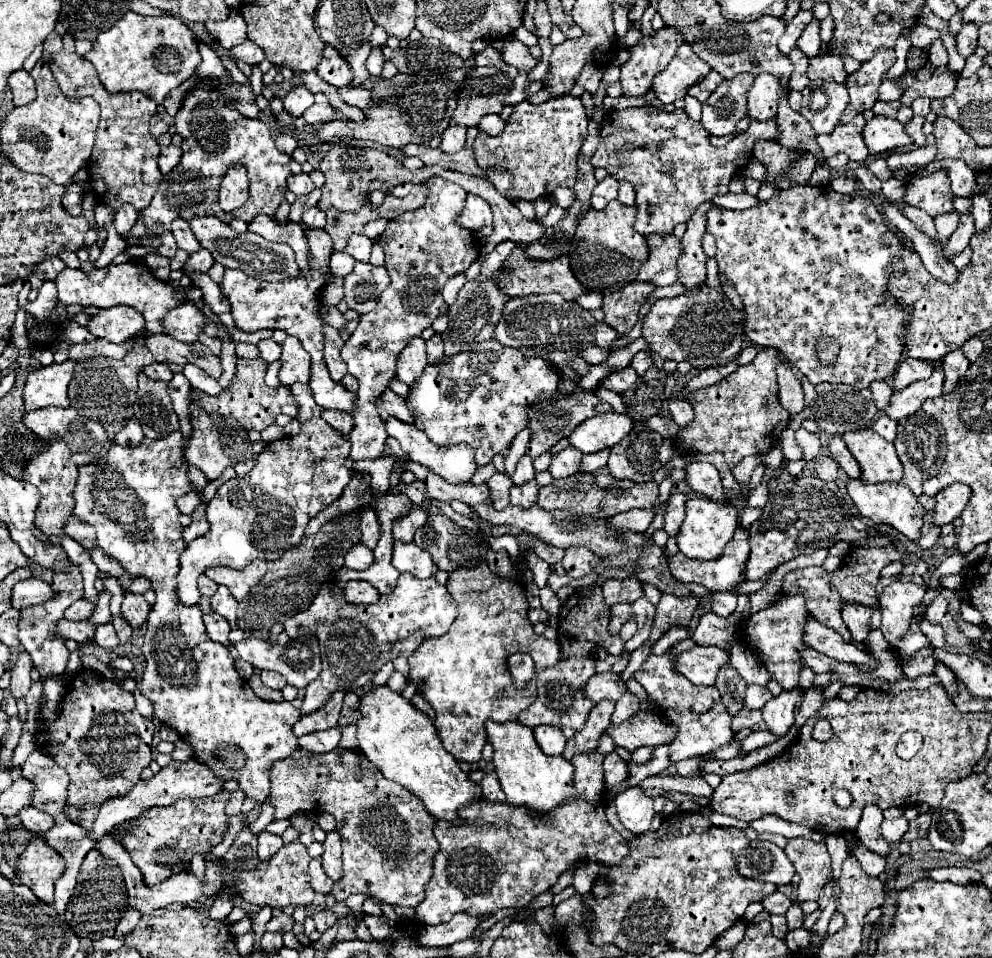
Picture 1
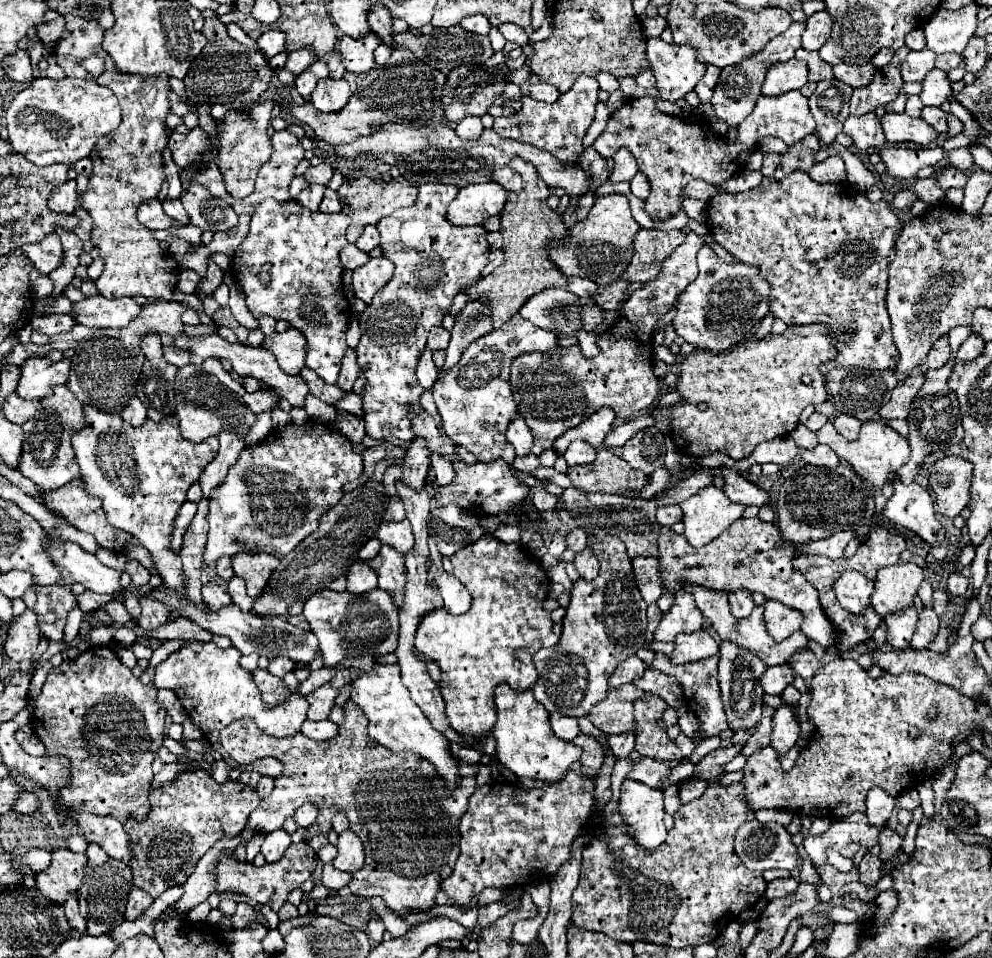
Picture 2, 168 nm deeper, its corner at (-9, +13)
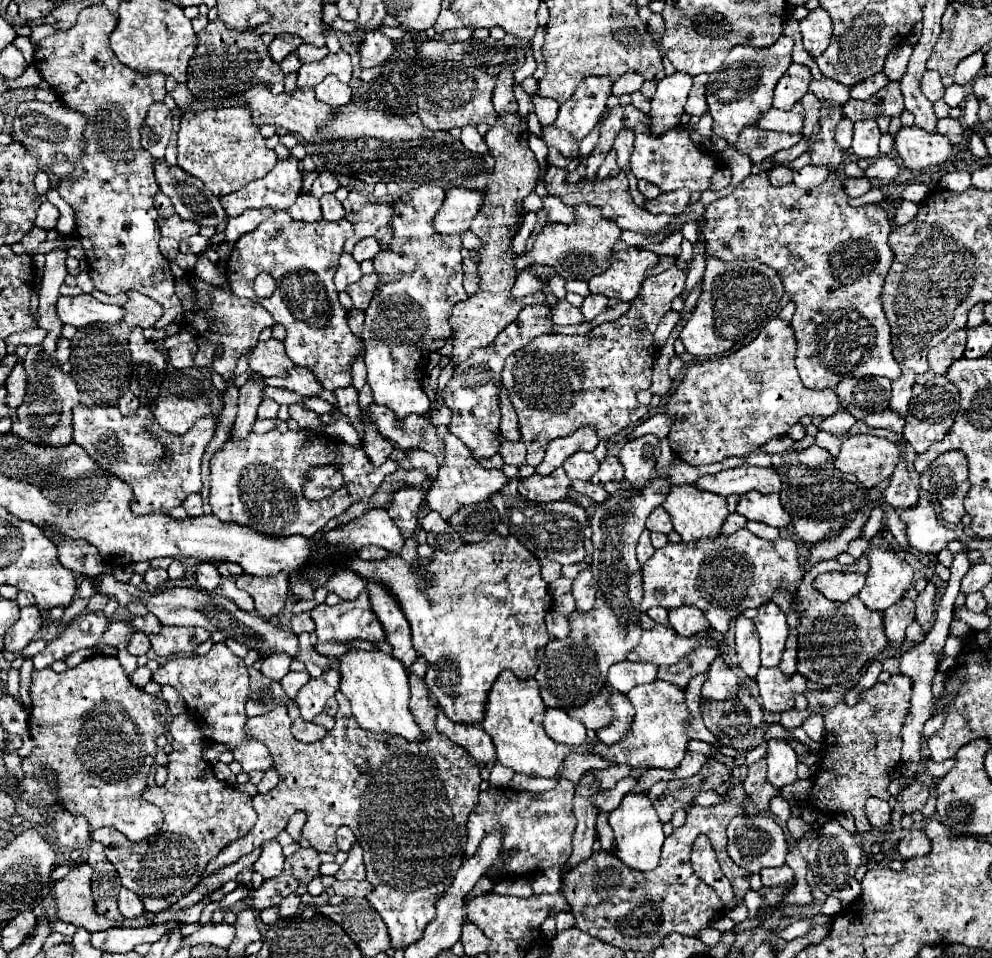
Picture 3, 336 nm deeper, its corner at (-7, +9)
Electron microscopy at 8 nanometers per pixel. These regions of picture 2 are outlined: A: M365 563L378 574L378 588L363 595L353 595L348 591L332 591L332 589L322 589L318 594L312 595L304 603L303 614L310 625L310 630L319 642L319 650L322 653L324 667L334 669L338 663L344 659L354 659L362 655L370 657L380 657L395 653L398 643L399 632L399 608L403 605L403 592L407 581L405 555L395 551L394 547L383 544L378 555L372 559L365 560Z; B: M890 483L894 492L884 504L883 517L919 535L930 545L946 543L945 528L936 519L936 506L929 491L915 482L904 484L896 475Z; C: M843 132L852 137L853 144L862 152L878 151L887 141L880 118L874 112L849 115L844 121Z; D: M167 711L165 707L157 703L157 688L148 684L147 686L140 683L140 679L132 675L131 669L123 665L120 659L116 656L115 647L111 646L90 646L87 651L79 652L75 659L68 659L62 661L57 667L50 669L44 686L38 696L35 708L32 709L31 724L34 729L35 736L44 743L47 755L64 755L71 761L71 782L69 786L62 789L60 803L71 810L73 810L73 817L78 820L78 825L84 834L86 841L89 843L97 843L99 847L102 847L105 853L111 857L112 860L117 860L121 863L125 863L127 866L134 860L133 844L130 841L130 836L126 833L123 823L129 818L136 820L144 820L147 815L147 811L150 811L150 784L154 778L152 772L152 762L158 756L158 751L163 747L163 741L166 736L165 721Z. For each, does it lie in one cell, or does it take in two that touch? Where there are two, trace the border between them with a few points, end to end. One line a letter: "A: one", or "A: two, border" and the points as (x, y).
A: two, border (378, 588), (391, 592), (399, 607)
B: one
C: one
D: two, border (73, 812), (107, 814), (114, 816), (122, 824)

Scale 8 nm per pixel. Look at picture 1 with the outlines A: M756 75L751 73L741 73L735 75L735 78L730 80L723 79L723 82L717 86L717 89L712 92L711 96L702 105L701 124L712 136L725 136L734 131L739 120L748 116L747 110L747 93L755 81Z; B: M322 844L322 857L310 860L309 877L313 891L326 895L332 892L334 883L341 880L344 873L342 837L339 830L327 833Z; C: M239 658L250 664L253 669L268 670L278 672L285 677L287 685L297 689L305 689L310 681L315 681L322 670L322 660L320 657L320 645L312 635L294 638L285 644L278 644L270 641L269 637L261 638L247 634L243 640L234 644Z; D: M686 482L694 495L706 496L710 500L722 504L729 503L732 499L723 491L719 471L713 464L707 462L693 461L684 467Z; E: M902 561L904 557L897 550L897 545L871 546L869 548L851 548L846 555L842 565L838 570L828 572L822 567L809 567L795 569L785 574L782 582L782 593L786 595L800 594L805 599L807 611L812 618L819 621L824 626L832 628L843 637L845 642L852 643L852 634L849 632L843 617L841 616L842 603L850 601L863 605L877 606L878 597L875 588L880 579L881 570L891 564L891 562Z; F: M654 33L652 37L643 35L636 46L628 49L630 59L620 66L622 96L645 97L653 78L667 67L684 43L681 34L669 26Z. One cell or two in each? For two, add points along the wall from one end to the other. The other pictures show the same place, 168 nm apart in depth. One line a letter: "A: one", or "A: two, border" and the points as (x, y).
A: one
B: two, border (322, 857), (322, 868), (334, 882)
C: one
D: one
E: one
F: one

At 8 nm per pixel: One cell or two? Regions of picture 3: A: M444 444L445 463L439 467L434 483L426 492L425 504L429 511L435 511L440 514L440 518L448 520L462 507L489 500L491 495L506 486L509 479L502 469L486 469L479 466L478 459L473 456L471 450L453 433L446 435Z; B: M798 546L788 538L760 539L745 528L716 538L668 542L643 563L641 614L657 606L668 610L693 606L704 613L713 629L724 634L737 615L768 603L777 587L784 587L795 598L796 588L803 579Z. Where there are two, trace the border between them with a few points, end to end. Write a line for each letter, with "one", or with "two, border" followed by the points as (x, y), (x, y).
A: one
B: one

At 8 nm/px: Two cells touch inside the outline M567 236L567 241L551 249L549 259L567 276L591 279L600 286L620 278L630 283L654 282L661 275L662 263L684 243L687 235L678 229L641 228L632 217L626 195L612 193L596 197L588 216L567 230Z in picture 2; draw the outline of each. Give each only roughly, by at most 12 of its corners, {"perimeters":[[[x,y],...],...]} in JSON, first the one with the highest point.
{"perimeters":[[[626,195],[596,197],[549,259],[569,277],[614,283],[640,224]],[[640,228],[621,279],[654,282],[684,230]]]}

